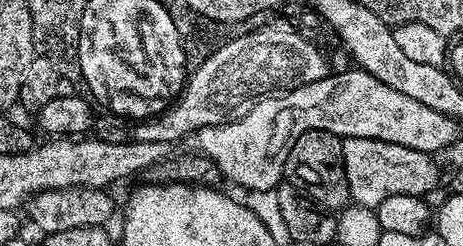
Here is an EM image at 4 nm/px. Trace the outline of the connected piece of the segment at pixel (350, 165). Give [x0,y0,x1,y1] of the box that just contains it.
[342,138,440,208]

